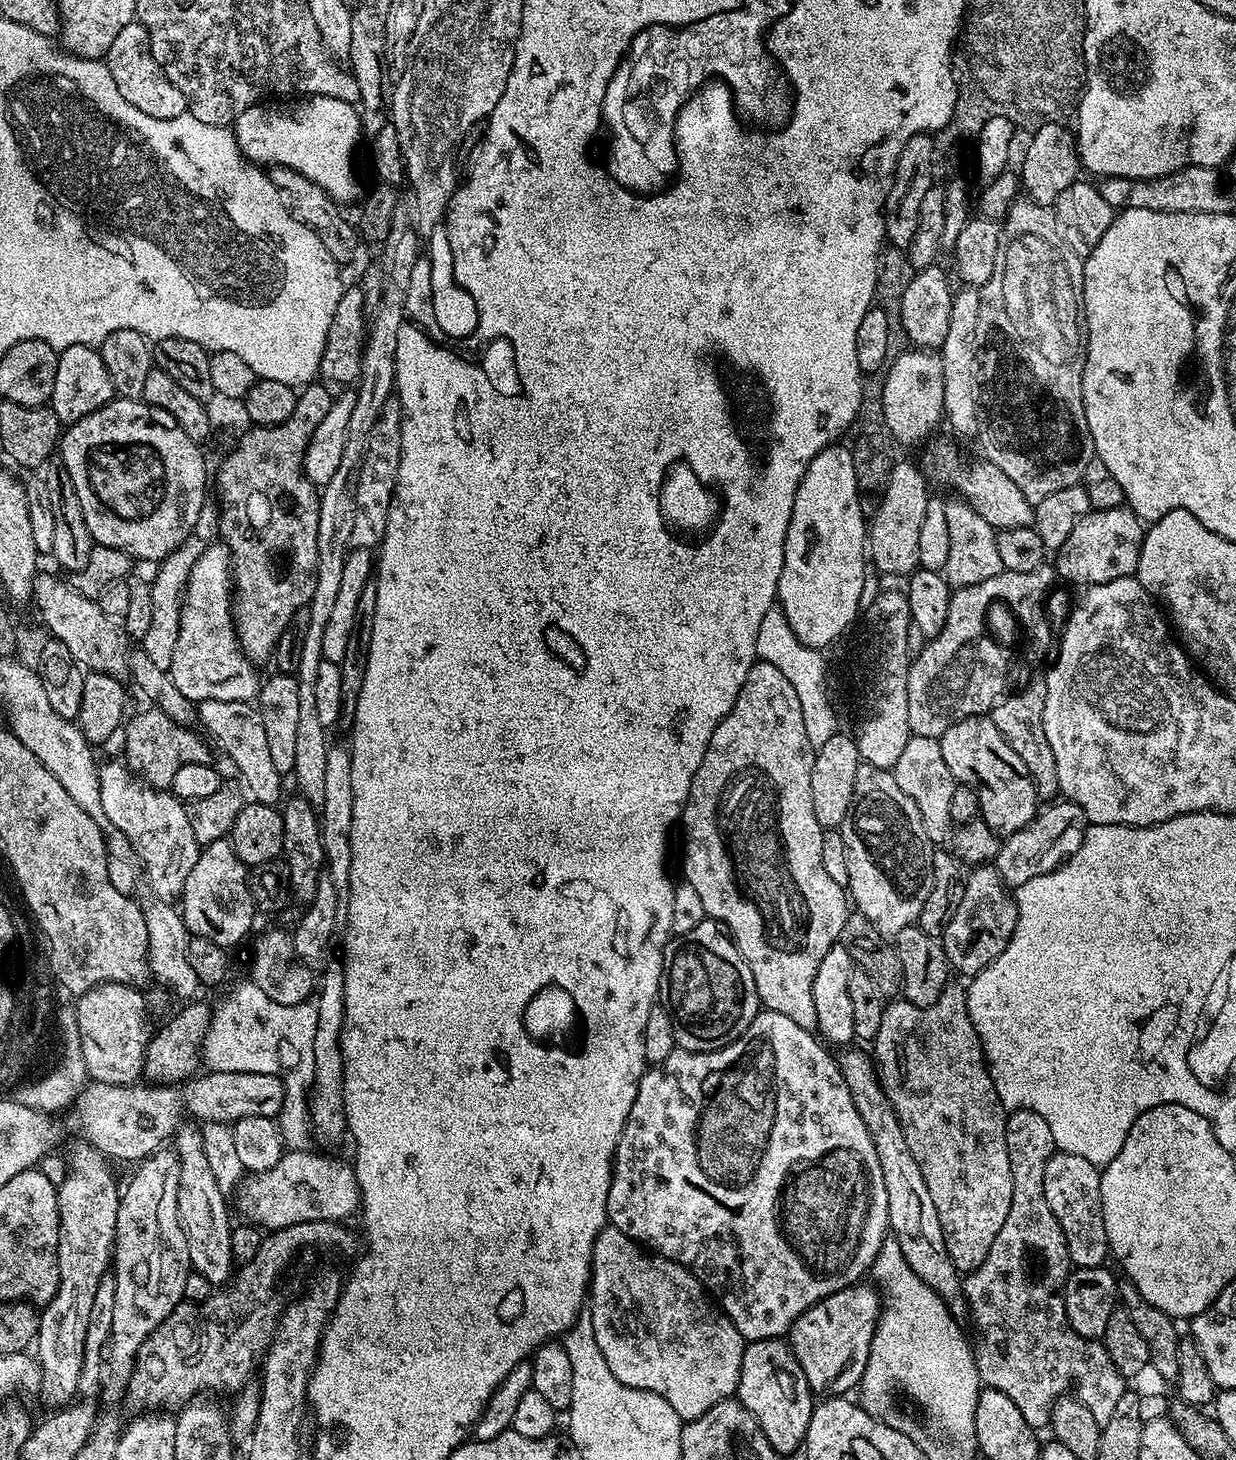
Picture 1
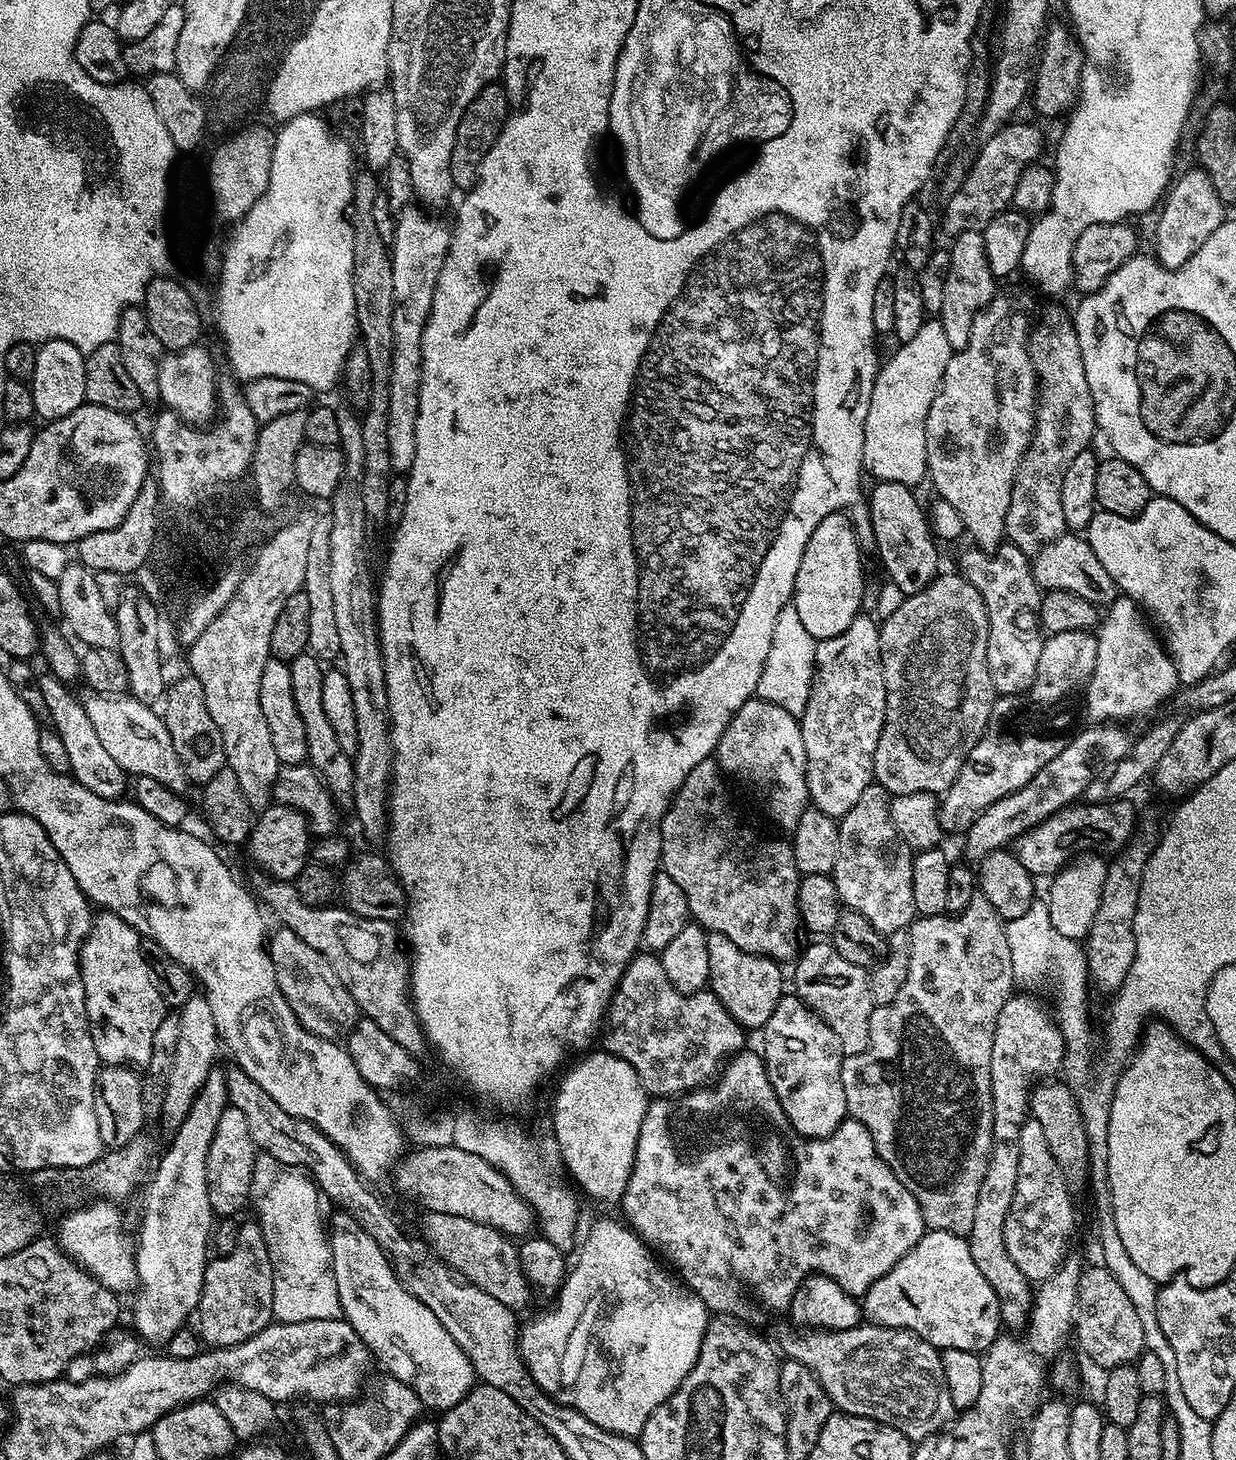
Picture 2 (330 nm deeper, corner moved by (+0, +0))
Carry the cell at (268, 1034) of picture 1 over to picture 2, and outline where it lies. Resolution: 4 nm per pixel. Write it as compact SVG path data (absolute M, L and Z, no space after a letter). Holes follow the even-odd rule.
M284 1170L258 1202L258 1217L266 1250L270 1254L274 1279L272 1315L281 1324L312 1321L318 1318L339 1319L341 1302L334 1286L316 1288L329 1279L332 1270L332 1248L328 1244L326 1212L320 1205L322 1193L311 1175L300 1170Z

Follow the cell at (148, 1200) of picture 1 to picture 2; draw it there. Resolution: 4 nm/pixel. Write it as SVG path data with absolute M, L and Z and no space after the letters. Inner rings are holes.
M194 994L179 1005L178 1015L178 1047L174 1054L174 1066L170 1073L169 1085L166 1088L166 1096L162 1101L161 1112L159 1114L159 1123L162 1122L168 1127L168 1130L175 1130L182 1126L182 1118L190 1114L190 1106L202 1086L206 1082L206 1074L217 1063L216 1051L221 1051L222 1041L216 1033L216 1023L214 1014L210 1010L210 1002L207 995Z

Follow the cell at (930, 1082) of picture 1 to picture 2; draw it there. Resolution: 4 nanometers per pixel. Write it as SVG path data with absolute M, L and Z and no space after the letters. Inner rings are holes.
M982 895L970 898L970 906L955 914L939 916L920 916L908 925L908 969L906 982L902 982L902 990L894 994L894 1002L873 1007L870 1014L870 1038L866 1050L857 1056L845 1056L840 1067L842 1086L846 1090L846 1106L848 1116L862 1122L874 1140L874 1146L894 1170L898 1182L914 1194L918 1206L922 1210L922 1218L929 1229L937 1232L952 1232L956 1236L967 1237L974 1226L974 1209L978 1207L978 1190L982 1187L982 1178L986 1178L986 1166L992 1153L992 1135L994 1134L994 1106L992 1105L992 1083L990 1082L990 1054L994 1051L994 1026L998 1026L998 1014L1002 1014L1002 1006L1014 994L1012 984L1017 983L1012 965L1012 942L1006 931L1005 921L990 906L990 900Z

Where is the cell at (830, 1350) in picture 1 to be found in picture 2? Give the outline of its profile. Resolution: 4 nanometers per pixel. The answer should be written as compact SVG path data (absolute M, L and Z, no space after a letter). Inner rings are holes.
M925 1231L924 1237L889 1272L882 1274L882 1278L878 1278L878 1282L874 1282L874 1286L870 1286L868 1293L862 1297L862 1312L871 1323L881 1324L887 1328L905 1328L914 1334L918 1334L926 1342L930 1342L935 1348L941 1350L953 1348L954 1350L966 1350L967 1352L984 1354L987 1353L993 1342L995 1342L996 1337L1001 1335L1002 1332L1000 1303L994 1294L994 1286L990 1286L990 1282L986 1282L986 1278L982 1278L982 1270L978 1270L978 1266L974 1266L974 1258L970 1254L970 1246L967 1239L962 1236L956 1236L952 1232Z

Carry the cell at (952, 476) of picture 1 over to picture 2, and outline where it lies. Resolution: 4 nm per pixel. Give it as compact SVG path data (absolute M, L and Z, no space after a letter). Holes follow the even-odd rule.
M1065 534L1054 538L1046 546L1039 548L1030 560L1034 582L1044 592L1066 590L1086 598L1086 602L1097 606L1107 606L1116 599L1118 589L1114 578L1106 574L1106 566L1098 562L1098 554L1088 545L1087 539L1080 534Z

